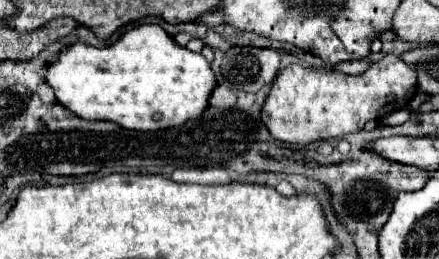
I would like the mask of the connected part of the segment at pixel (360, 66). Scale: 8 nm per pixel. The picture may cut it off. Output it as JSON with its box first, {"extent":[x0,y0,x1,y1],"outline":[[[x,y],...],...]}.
{"extent":[334,59,370,73],"outline":[[[360,59],[352,63],[338,63],[334,69],[342,73],[364,73],[368,67],[370,67],[370,59]]]}

